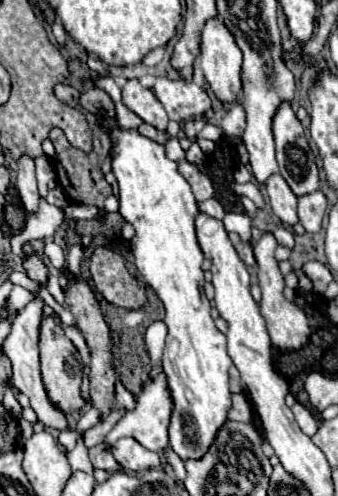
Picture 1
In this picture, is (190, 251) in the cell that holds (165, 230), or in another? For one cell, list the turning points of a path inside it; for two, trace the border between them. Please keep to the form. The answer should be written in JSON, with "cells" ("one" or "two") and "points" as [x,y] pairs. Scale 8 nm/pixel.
{"cells":"one","points":[[189,252]]}

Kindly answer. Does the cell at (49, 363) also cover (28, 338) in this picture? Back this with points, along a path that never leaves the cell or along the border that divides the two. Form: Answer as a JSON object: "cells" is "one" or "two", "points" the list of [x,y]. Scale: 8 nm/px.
{"cells":"two","points":[[43,318],[39,332],[39,360],[42,381],[50,403],[53,403],[54,407],[65,412],[68,416]]}

